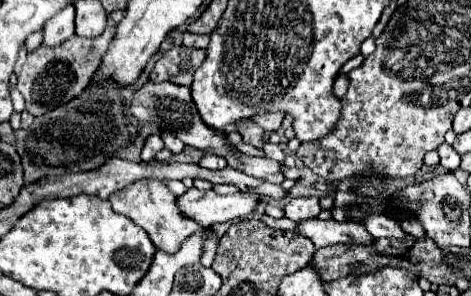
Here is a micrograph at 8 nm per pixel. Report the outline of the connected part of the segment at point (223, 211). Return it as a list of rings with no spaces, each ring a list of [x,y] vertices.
[[[190,188],[182,196],[176,198],[176,206],[182,212],[182,216],[208,228],[216,222],[230,222],[230,220],[246,218],[256,206],[256,196],[244,194],[244,192],[218,196],[214,190],[206,192],[206,190]]]

